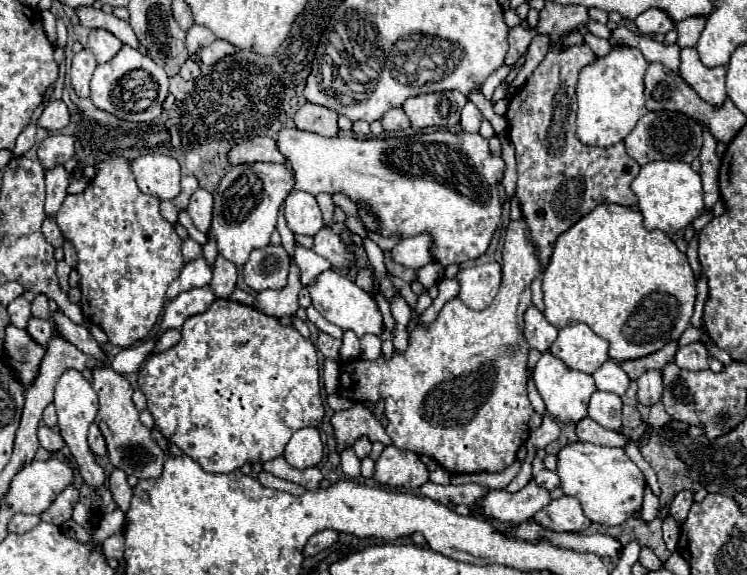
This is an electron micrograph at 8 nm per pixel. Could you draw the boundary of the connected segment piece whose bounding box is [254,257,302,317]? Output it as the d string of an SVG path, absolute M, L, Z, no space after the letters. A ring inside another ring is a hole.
M290 257L290 275L288 275L288 285L282 291L274 289L264 289L256 295L254 307L266 315L272 317L284 317L284 315L294 315L298 309L298 291L302 289L300 283L300 269Z

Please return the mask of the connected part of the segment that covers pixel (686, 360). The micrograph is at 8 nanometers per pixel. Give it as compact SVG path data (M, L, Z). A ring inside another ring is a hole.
M698 341L698 343L692 343L692 345L678 349L676 365L682 369L688 369L688 371L708 369L708 351L706 351L704 343Z

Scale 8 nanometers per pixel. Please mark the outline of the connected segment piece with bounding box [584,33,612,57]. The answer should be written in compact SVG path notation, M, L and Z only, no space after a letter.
M584 33L584 41L590 45L590 49L594 51L594 55L598 55L598 57L608 55L608 51L612 49L612 45L606 39L600 39L600 37L592 35L592 33Z

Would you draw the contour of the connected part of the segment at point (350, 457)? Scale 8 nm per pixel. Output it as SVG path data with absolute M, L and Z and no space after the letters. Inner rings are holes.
M348 449L340 457L342 457L342 469L344 469L346 477L358 479L360 477L360 459L354 455L354 451Z

